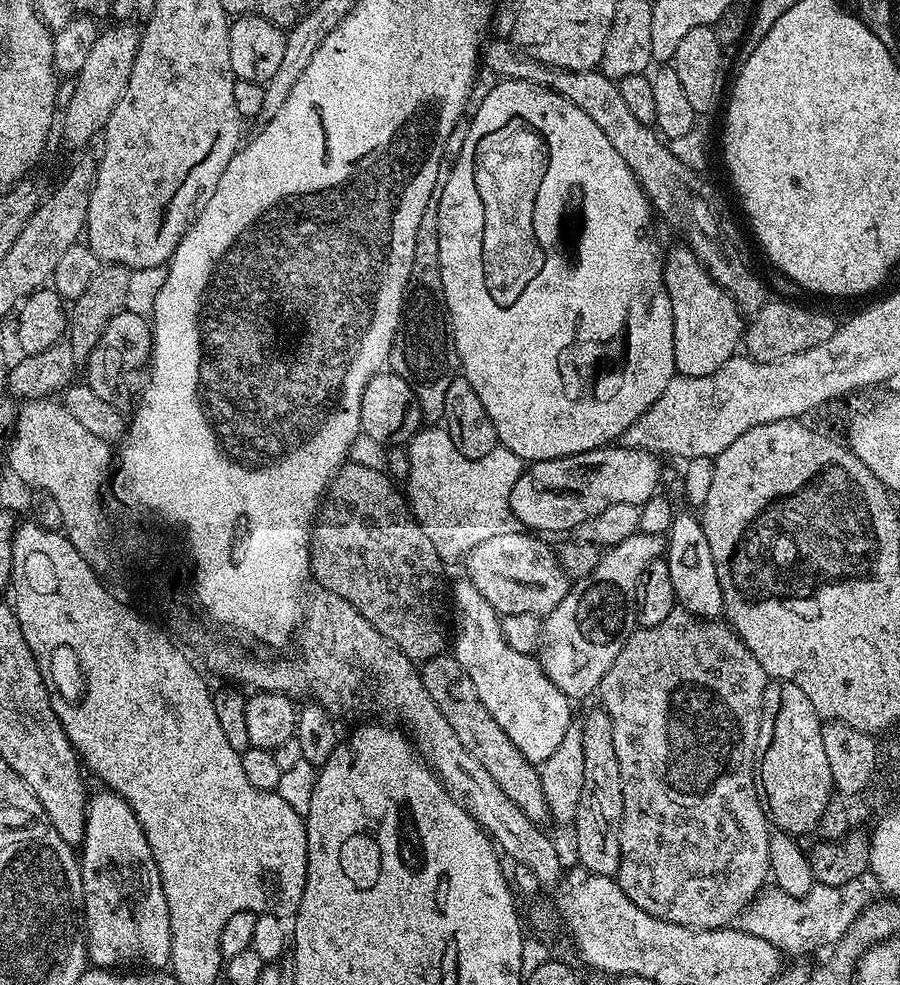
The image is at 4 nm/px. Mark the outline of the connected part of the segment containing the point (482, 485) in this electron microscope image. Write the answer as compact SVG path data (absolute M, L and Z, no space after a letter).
M428 426L421 427L420 431L407 441L406 451L408 454L408 475L406 483L408 483L408 492L406 488L406 499L408 501L409 509L416 521L422 526L422 530L426 534L426 538L430 538L430 542L434 542L434 550L438 550L441 561L448 562L448 560L463 561L468 553L474 550L474 546L478 546L481 542L486 542L486 538L498 538L498 534L510 534L517 531L518 521L516 515L512 512L510 506L510 494L514 490L514 482L518 482L522 471L522 461L520 457L515 456L509 448L497 446L494 450L490 450L490 454L486 454L486 458L478 458L477 460L466 459L459 450L454 446L454 442L450 438L448 429L443 426L437 428L428 428Z

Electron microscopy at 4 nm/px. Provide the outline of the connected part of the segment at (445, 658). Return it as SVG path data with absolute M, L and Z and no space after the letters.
M445 654L436 656L432 660L425 660L419 665L418 671L426 694L430 694L430 698L434 698L434 706L442 710L442 718L450 722L458 742L462 742L462 747L473 758L482 762L490 778L494 778L494 782L502 786L502 794L506 794L506 798L510 798L510 802L514 802L514 806L518 806L518 810L522 810L526 818L535 822L547 821L548 807L546 797L542 795L542 782L537 765L530 763L522 754L522 750L518 750L518 746L510 742L506 730L502 730L502 726L498 726L498 722L490 718L490 710L482 706L482 698L478 698L478 690L474 690L474 682L466 679L455 655Z

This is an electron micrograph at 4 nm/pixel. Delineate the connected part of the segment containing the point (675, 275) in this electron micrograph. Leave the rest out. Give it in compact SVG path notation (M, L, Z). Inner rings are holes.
M683 247L667 249L664 256L664 285L674 310L674 362L679 375L705 376L737 355L746 324L732 295L704 269L691 247Z

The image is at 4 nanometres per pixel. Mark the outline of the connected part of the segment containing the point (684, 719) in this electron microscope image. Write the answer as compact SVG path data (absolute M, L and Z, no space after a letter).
M677 606L658 626L637 627L618 656L610 665L610 670L602 678L598 697L602 711L610 718L614 734L614 754L618 756L618 770L622 778L622 802L624 817L620 827L620 869L615 879L620 889L646 914L662 918L666 922L681 924L687 928L726 928L743 913L744 909L760 895L765 887L764 879L770 876L770 844L773 833L770 821L764 811L756 783L756 743L762 718L764 692L770 687L770 677L762 670L758 658L740 641L727 623L716 618L695 616Z

